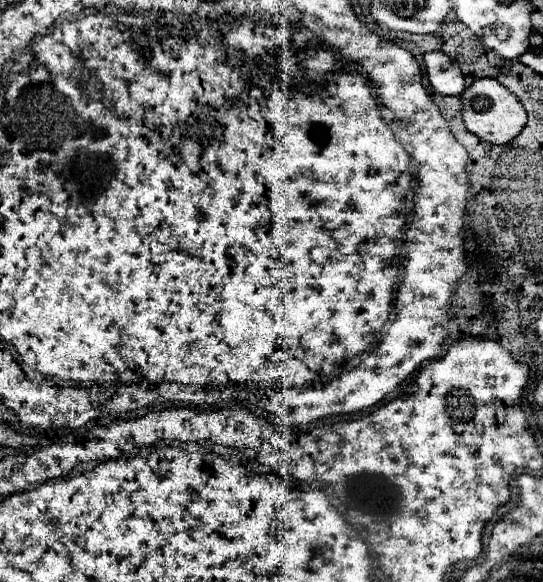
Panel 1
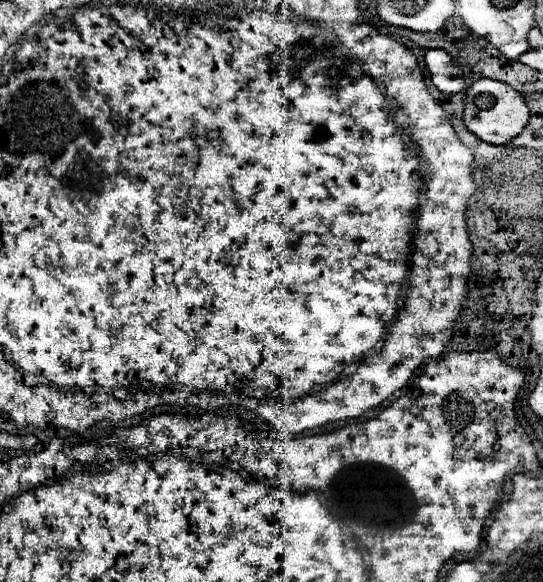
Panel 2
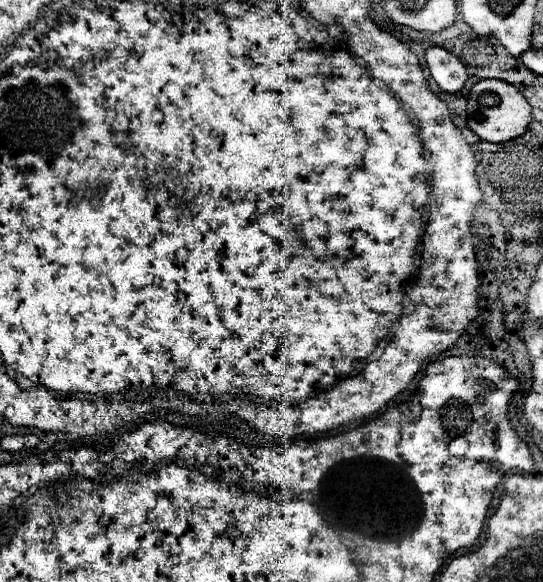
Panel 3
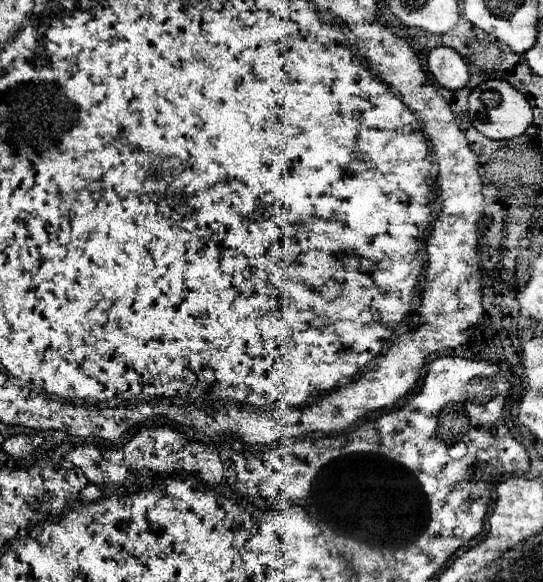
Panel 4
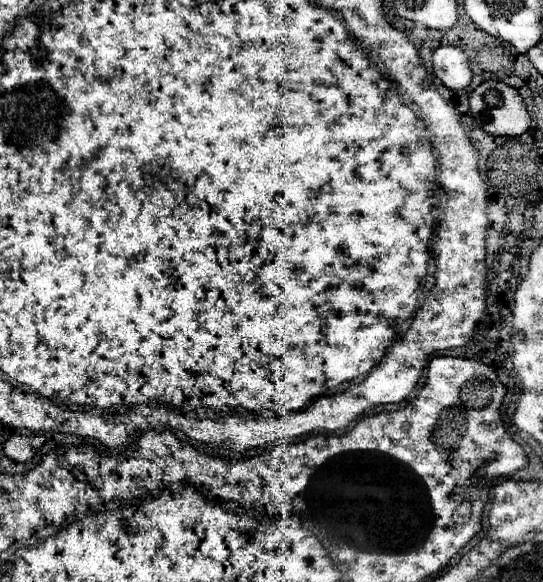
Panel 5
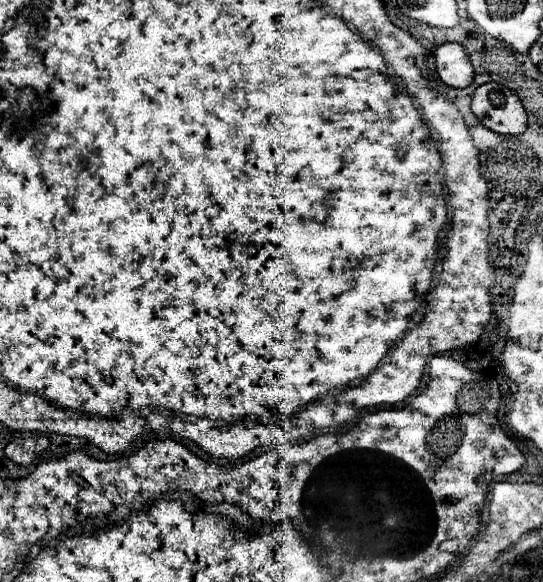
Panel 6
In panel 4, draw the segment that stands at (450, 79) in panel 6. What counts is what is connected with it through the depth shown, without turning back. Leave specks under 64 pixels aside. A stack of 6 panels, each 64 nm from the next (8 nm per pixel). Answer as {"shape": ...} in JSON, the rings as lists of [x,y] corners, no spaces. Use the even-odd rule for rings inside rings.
{"shape":[[[446,46],[428,52],[428,68],[432,76],[438,80],[438,84],[448,90],[464,88],[470,80],[470,72],[462,56],[456,50]]]}

